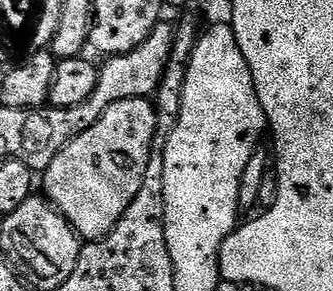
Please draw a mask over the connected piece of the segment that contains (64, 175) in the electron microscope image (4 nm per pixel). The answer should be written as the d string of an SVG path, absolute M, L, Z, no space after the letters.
M148 98L128 99L127 101L119 101L115 105L111 105L111 109L107 109L107 113L103 113L103 117L99 117L99 121L95 121L95 125L91 125L91 129L87 129L87 133L75 137L75 141L71 141L71 145L67 145L67 149L63 149L63 153L59 153L59 157L55 157L55 161L51 161L51 165L43 172L46 191L44 191L44 194L47 196L50 203L59 208L62 215L69 218L70 223L76 228L77 234L81 236L82 240L100 241L117 226L117 222L125 215L125 211L131 205L133 198L139 193L139 189L143 189L149 162L152 161L155 154L153 142L155 142L156 139L159 139L156 106L154 106Z

